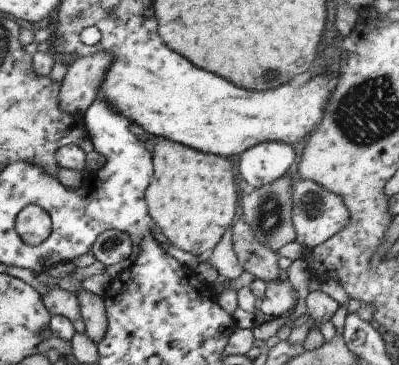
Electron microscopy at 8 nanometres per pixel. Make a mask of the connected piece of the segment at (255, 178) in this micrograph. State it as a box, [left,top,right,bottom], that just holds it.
[236,141,297,188]

